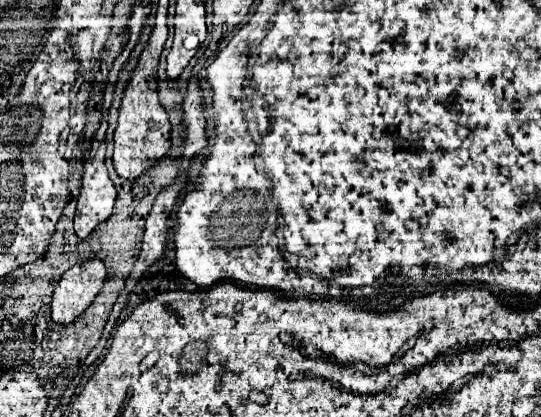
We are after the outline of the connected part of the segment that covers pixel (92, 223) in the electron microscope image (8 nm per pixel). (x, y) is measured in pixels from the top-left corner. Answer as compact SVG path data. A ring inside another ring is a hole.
M92 143L92 149L84 157L82 189L74 217L74 231L78 239L86 239L102 221L112 215L114 209L116 189L108 177L104 153L104 143Z

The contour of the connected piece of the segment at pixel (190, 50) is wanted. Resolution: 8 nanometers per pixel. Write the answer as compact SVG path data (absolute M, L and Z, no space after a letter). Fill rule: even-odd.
M176 5L174 45L168 55L168 77L178 79L188 61L196 55L206 39L206 9L204 5Z

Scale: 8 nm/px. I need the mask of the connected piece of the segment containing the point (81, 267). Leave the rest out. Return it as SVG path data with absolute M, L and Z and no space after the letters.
M100 259L70 267L52 295L52 321L72 325L102 291L104 279L106 267Z

